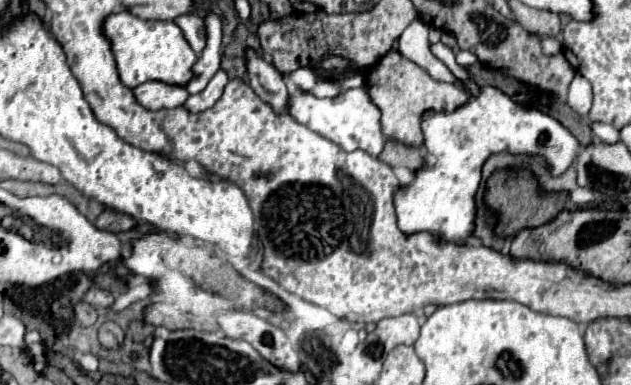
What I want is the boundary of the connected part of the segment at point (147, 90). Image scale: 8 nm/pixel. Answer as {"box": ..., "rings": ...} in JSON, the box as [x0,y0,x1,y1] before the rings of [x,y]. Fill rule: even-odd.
{"box":[132,81,188,111],"rings":[[[146,81],[138,85],[136,89],[132,89],[132,93],[136,101],[150,111],[174,109],[174,107],[180,107],[188,99],[186,87],[174,87],[160,81]]]}

